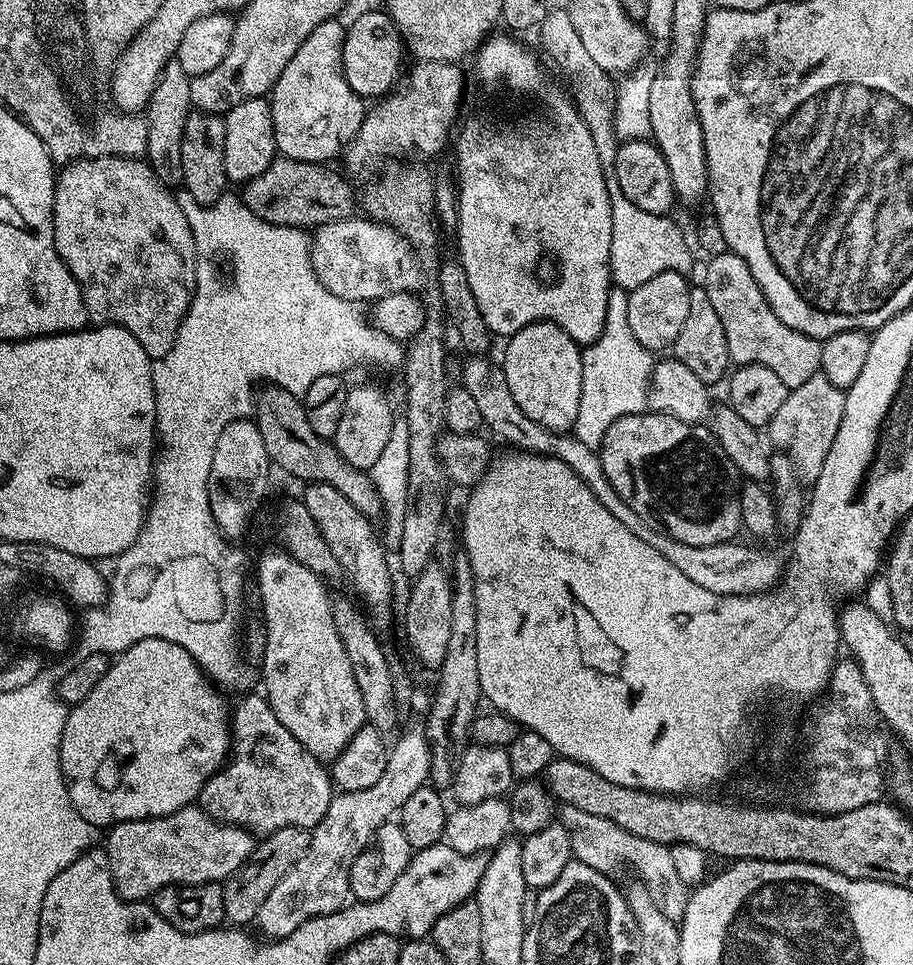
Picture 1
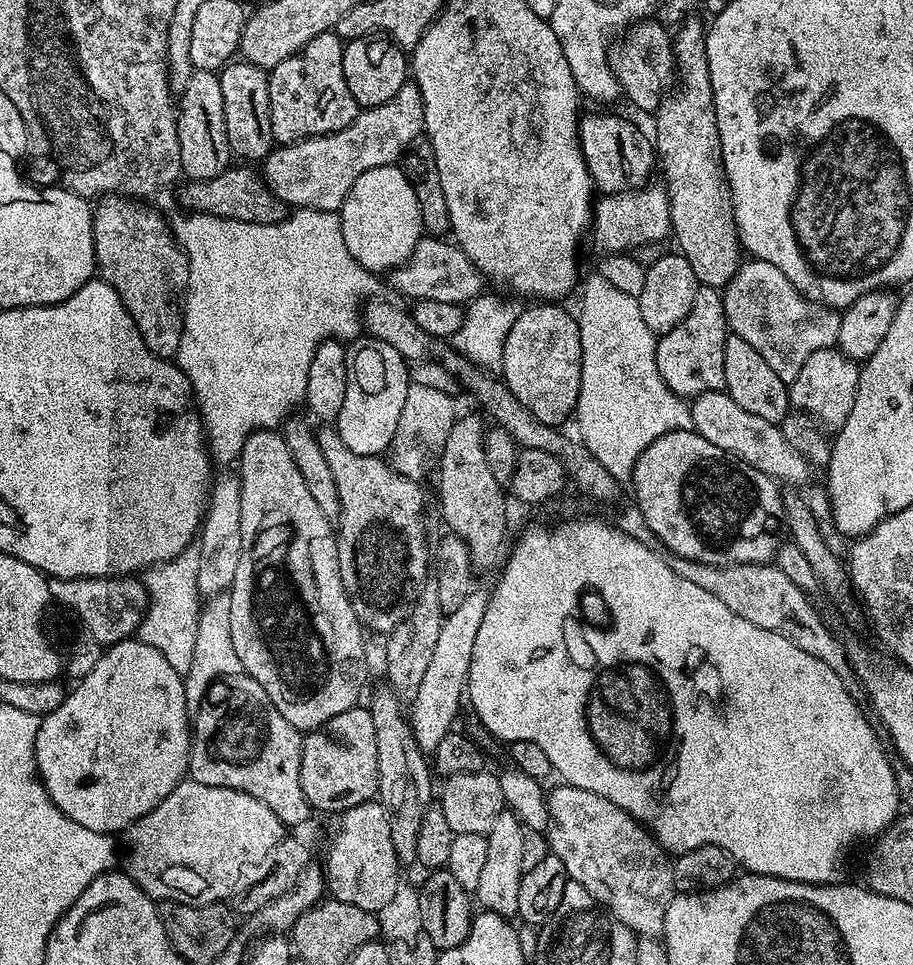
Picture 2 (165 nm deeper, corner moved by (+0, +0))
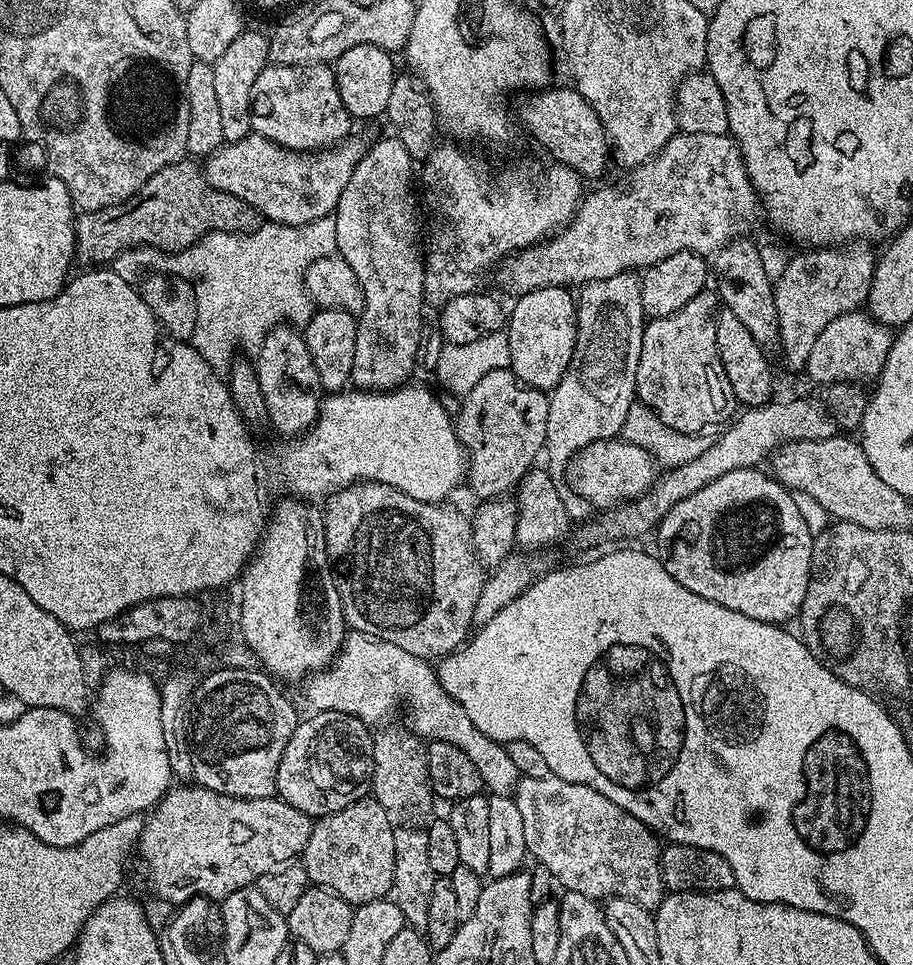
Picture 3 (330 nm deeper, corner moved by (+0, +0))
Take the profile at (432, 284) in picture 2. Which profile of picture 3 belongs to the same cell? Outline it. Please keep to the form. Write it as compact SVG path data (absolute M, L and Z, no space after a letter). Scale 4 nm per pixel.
M677 131L676 135L670 138L670 142L666 142L666 146L662 146L662 150L656 157L649 160L647 164L641 164L640 167L631 169L627 176L628 184L622 185L621 188L600 188L597 192L590 193L589 196L587 193L576 207L572 221L563 230L557 232L555 236L541 243L533 244L531 248L524 248L520 252L514 252L507 257L506 265L508 264L508 268L501 267L499 272L501 271L500 276L502 279L508 280L508 288L512 291L512 294L532 292L536 288L568 288L573 286L572 284L583 286L590 282L614 278L623 272L635 273L637 270L643 270L662 262L662 258L670 258L670 254L678 254L679 252L696 252L699 256L708 258L726 247L727 244L732 243L741 234L747 233L744 231L747 228L754 227L756 219L761 219L762 216L762 205L756 187L753 186L746 174L746 166L740 148L731 135L686 134Z

